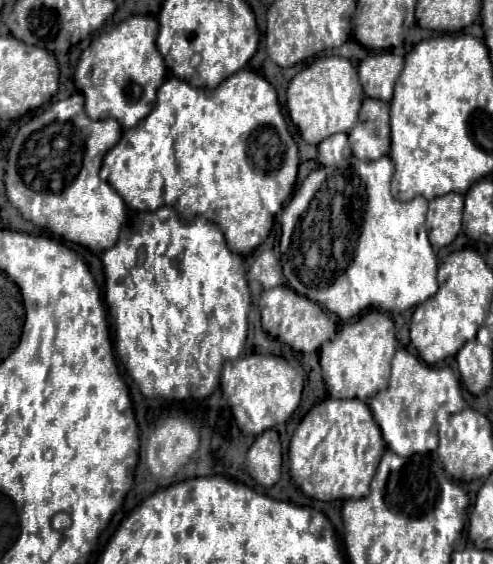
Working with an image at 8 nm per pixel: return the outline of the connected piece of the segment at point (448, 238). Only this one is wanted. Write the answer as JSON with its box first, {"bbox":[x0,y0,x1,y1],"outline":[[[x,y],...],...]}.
{"bbox":[428,195,464,249],"outline":[[[442,195],[430,201],[428,211],[428,235],[434,249],[450,245],[462,229],[462,209],[464,197],[462,195]]]}

